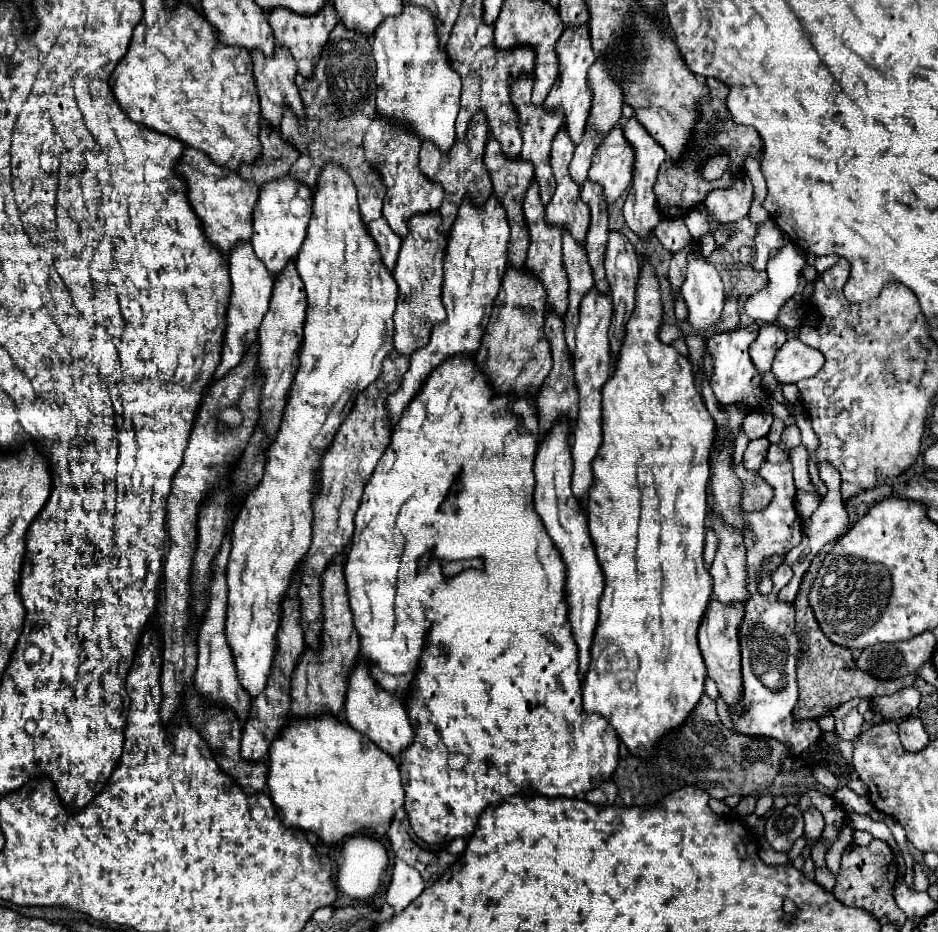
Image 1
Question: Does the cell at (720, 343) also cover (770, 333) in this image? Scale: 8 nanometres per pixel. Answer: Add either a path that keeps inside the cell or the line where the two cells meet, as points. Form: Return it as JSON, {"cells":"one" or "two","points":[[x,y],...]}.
{"cells":"two","points":[[760,325],[759,335],[751,344],[749,352],[755,366],[763,373],[764,389],[767,389],[771,396]]}

